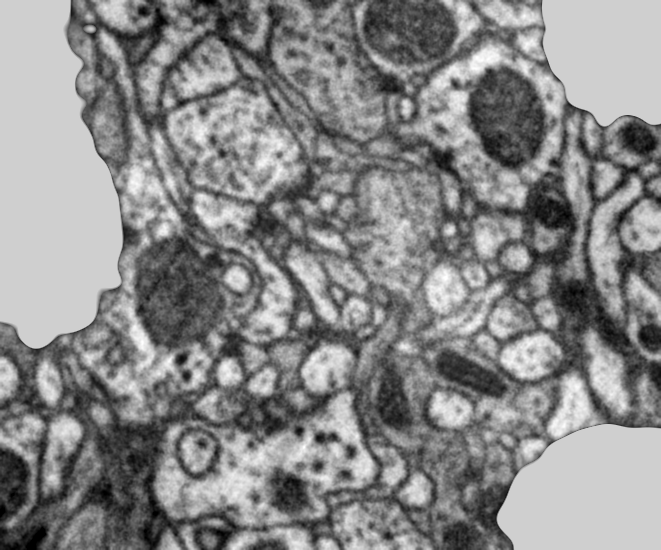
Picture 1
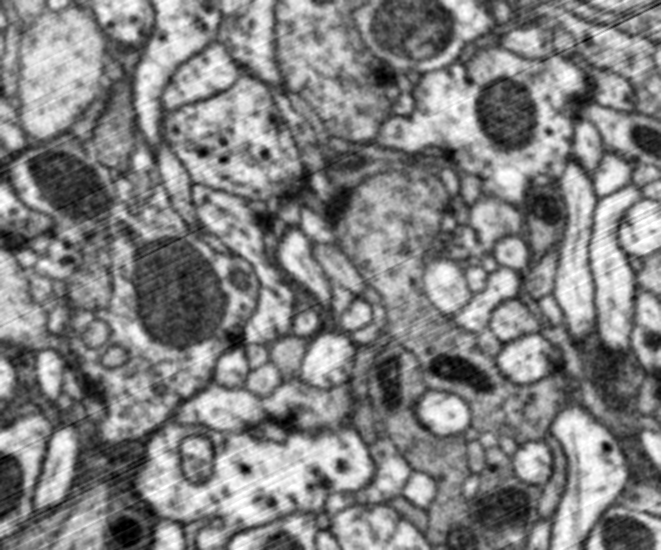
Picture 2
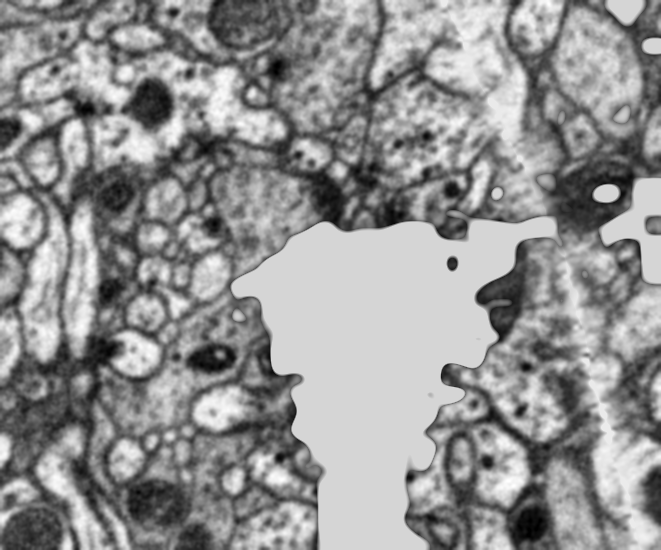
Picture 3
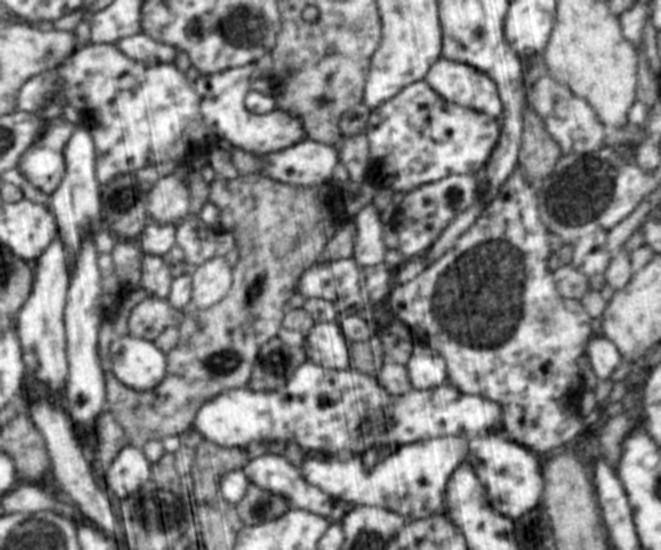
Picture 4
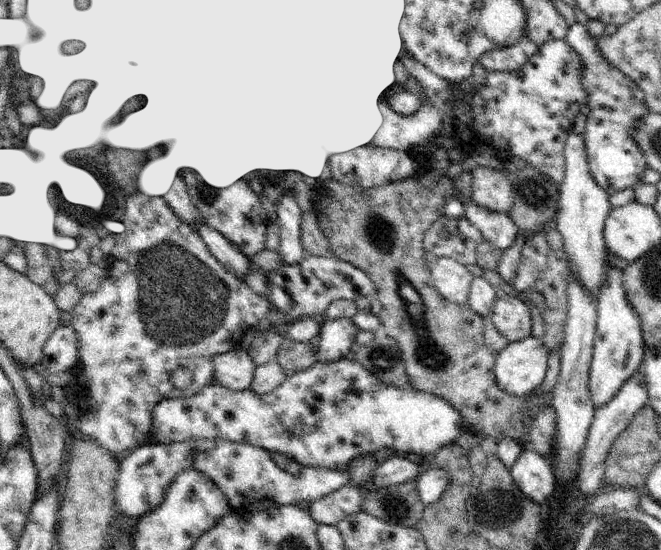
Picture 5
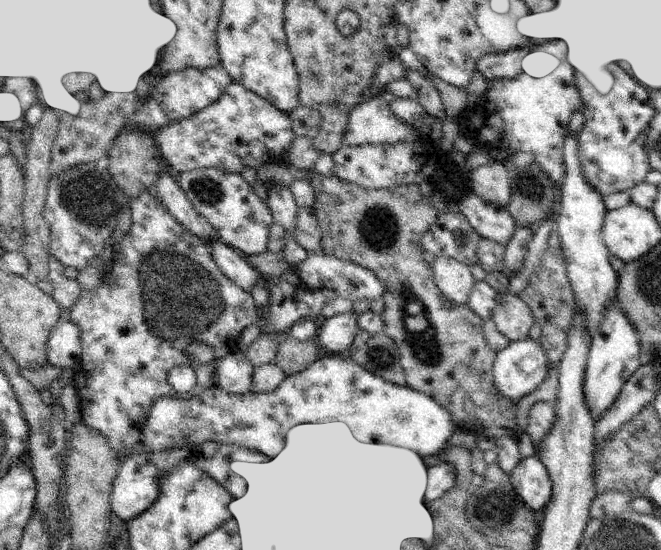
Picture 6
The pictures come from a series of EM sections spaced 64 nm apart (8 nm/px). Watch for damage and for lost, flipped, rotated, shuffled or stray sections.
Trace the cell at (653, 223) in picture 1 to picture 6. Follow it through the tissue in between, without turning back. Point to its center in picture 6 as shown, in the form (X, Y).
(629, 232)

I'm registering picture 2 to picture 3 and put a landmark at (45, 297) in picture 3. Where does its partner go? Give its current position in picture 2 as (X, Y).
(613, 305)

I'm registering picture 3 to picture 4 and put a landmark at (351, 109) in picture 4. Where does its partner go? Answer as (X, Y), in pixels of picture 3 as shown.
(349, 101)

